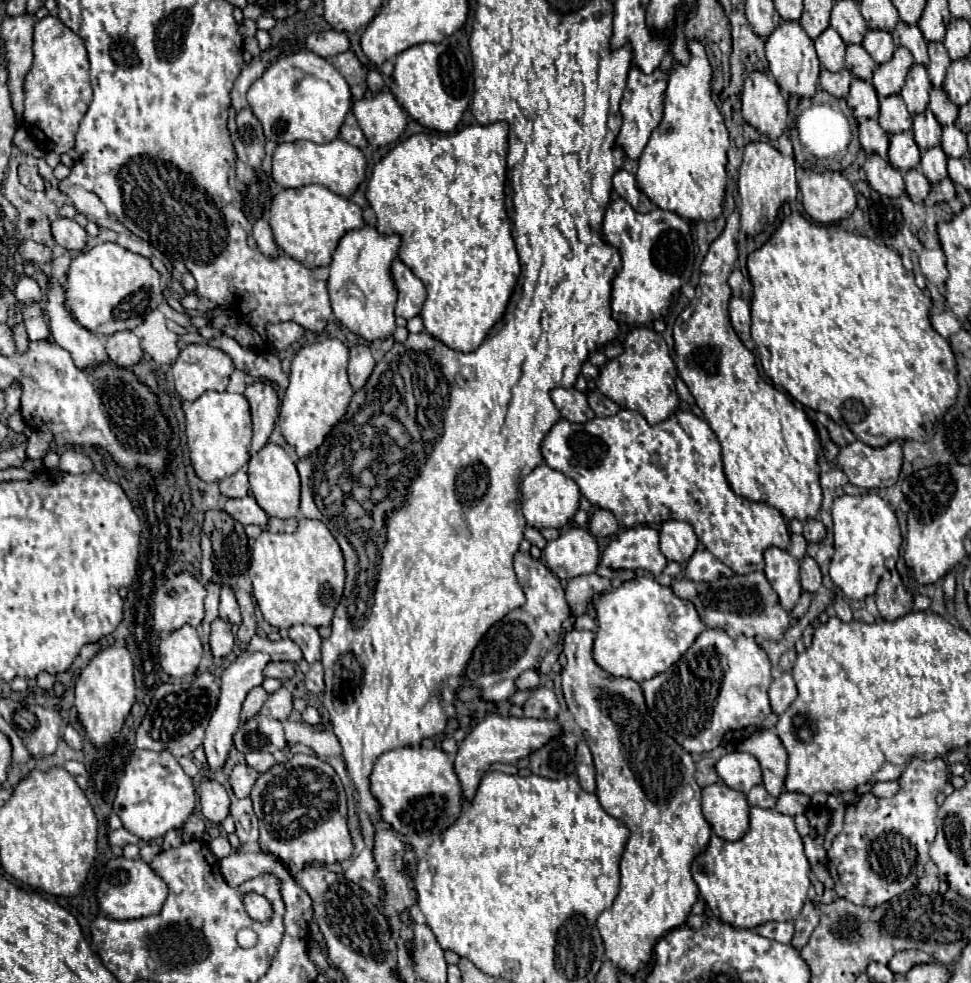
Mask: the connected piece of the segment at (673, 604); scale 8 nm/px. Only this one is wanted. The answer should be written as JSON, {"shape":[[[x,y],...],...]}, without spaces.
{"shape":[[[652,576],[628,580],[620,588],[602,594],[596,602],[596,614],[598,632],[594,640],[594,660],[612,676],[638,682],[668,670],[706,630],[696,606],[678,598],[670,586],[662,586]]]}

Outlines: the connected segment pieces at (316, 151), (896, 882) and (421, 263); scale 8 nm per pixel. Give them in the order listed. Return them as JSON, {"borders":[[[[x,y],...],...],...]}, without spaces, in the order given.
{"borders":[[[[336,138],[326,144],[316,144],[310,140],[284,142],[278,144],[272,156],[272,178],[282,188],[300,188],[304,184],[322,184],[334,194],[352,196],[360,182],[366,178],[366,158],[360,148]]],[[[914,758],[900,776],[900,792],[892,798],[862,794],[858,804],[850,804],[844,814],[844,828],[828,850],[828,870],[838,896],[860,904],[878,906],[918,884],[924,864],[930,860],[928,848],[936,836],[936,796],[948,782],[948,766],[942,758],[930,762]]],[[[508,124],[466,126],[454,134],[418,132],[394,146],[372,172],[366,198],[376,210],[380,234],[400,234],[400,260],[424,282],[428,298],[422,308],[426,332],[460,352],[472,352],[486,332],[502,318],[510,292],[518,280],[520,262],[504,208],[504,178],[508,152]]]]}

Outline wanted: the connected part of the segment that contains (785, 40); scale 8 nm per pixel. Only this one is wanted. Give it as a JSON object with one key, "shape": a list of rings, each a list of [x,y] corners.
{"shape":[[[782,22],[772,36],[766,40],[766,58],[768,70],[776,78],[776,84],[782,92],[800,98],[812,98],[816,94],[816,84],[820,76],[820,64],[814,50],[814,42],[808,38],[804,28],[798,22]]]}

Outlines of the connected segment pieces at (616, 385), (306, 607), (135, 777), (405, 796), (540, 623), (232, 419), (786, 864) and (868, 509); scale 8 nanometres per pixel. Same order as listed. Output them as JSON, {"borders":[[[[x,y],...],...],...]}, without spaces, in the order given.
{"borders":[[[[638,326],[628,332],[624,340],[624,352],[604,364],[598,374],[598,390],[626,410],[640,412],[652,426],[664,422],[668,416],[674,414],[678,408],[678,394],[676,394],[676,366],[668,356],[668,346],[662,334],[654,332],[652,328]]],[[[298,518],[298,528],[292,534],[274,534],[264,530],[256,538],[250,556],[248,576],[254,584],[254,598],[264,614],[264,620],[276,628],[294,624],[330,626],[334,610],[344,592],[344,558],[340,544],[320,520]]],[[[134,750],[126,768],[118,794],[114,800],[114,812],[120,816],[126,830],[136,834],[140,840],[154,840],[164,836],[168,830],[182,828],[186,818],[192,814],[196,804],[192,778],[184,774],[178,760],[170,752]]],[[[404,746],[384,752],[370,774],[370,792],[380,804],[380,818],[406,842],[442,834],[464,808],[454,766],[440,748]]],[[[516,552],[514,572],[526,594],[526,602],[524,606],[508,612],[484,634],[484,638],[474,648],[464,672],[466,680],[480,690],[480,696],[486,702],[502,702],[518,692],[516,678],[524,670],[538,670],[546,652],[552,650],[554,642],[560,640],[562,622],[570,616],[558,576],[554,576],[540,560],[534,560],[530,554]]],[[[208,390],[198,400],[186,404],[184,412],[190,458],[194,462],[196,474],[204,482],[218,482],[226,476],[232,476],[250,460],[248,452],[252,440],[252,416],[244,394]]],[[[754,806],[746,836],[736,842],[712,836],[706,850],[692,862],[692,878],[716,918],[738,930],[752,930],[766,922],[788,922],[798,916],[810,888],[810,864],[794,818]]],[[[844,494],[834,500],[832,518],[836,552],[830,564],[830,578],[844,592],[846,598],[864,600],[866,596],[872,596],[876,592],[878,580],[888,572],[888,566],[896,562],[900,554],[902,534],[896,514],[878,494]]]]}

